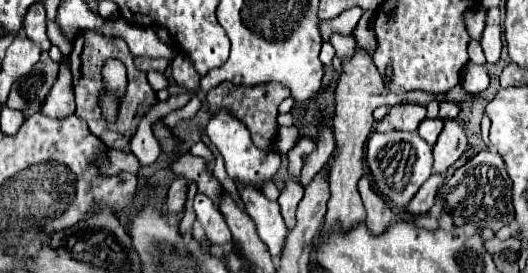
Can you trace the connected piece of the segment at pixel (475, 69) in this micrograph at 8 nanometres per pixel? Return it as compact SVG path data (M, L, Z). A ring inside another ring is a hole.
M467 63L463 69L463 75L461 75L461 81L469 93L479 93L479 91L487 89L489 75L487 75L487 69L483 65Z

